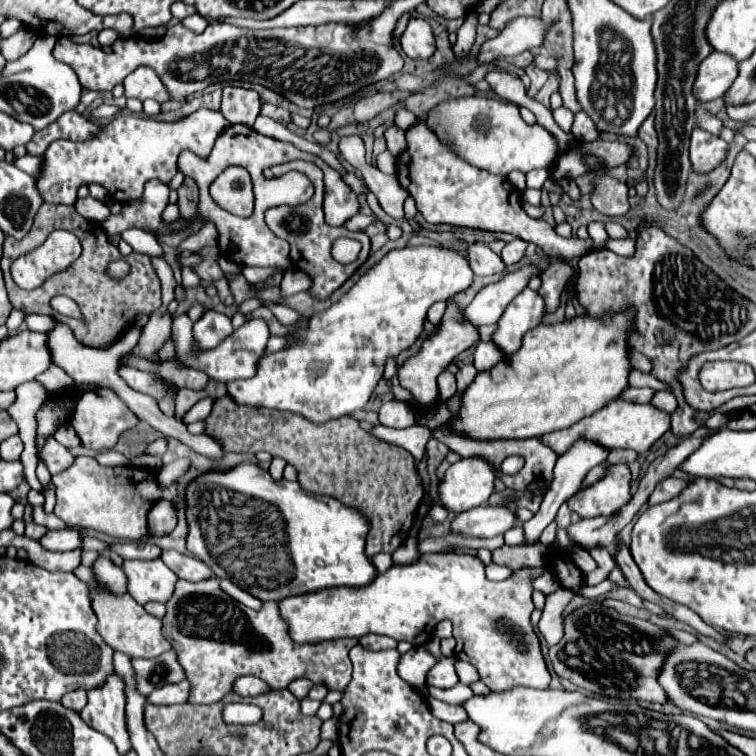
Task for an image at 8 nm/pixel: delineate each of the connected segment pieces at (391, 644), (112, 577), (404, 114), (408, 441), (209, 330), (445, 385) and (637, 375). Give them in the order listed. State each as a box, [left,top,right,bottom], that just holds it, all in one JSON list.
[[359,635,397,651],[93,557,125,593],[395,109,417,131],[370,425,432,466],[193,311,233,349],[437,371,457,399],[629,369,669,389]]

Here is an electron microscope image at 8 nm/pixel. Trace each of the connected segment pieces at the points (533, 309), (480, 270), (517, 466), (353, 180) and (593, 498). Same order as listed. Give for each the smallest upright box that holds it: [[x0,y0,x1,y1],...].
[[493,289,543,355],[465,243,505,275],[501,455,524,475],[342,172,369,196],[567,463,631,519]]

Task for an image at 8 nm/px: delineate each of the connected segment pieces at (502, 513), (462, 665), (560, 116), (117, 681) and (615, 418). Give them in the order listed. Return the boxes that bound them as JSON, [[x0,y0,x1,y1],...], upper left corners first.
[[451,505,517,537],[457,661,479,685],[552,106,574,133],[81,673,129,753],[541,401,669,455]]

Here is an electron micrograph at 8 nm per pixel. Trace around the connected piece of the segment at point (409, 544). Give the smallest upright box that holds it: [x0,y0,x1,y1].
[393,537,421,565]

